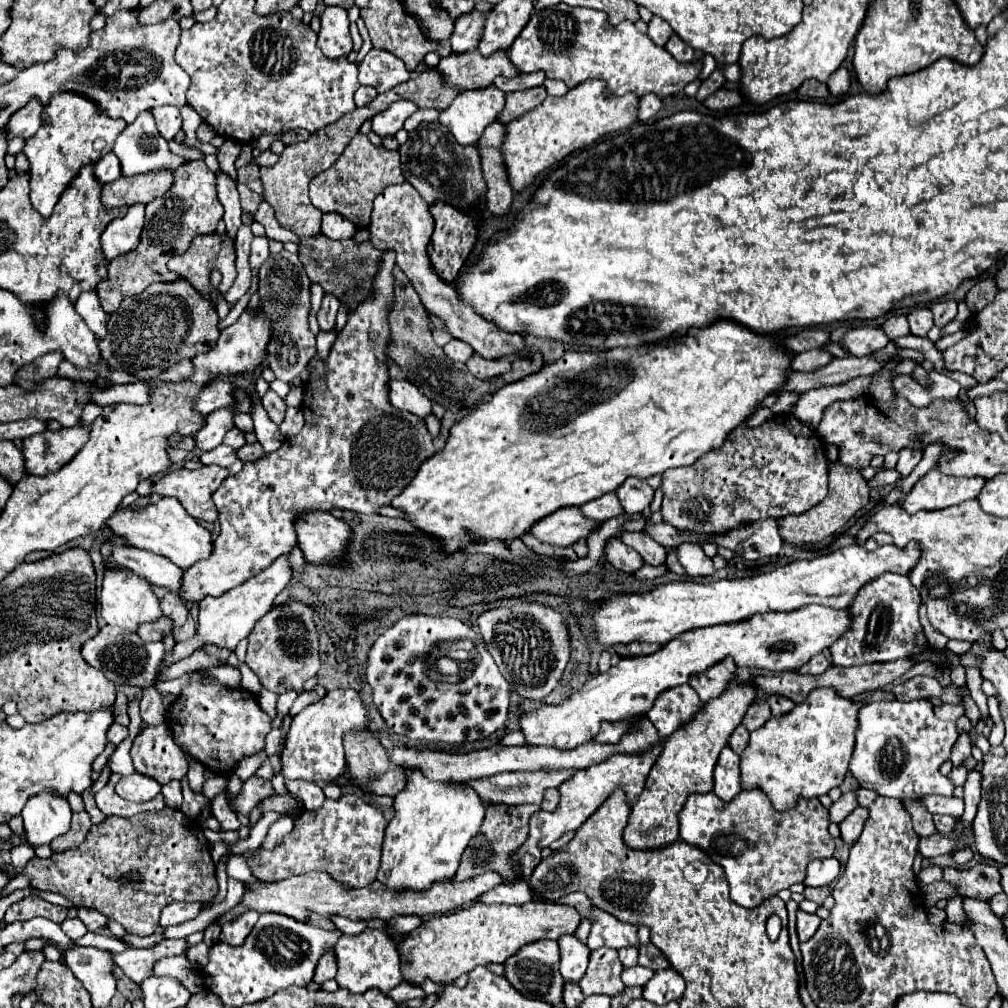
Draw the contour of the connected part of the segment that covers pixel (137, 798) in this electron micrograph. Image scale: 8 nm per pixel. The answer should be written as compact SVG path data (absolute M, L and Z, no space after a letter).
M133 772L119 780L115 792L119 792L119 796L131 802L147 802L161 792L161 784L157 780L149 780L139 772Z

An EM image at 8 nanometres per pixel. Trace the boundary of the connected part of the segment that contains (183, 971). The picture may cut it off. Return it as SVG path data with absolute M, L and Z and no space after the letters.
M187 956L161 958L161 960L153 966L153 976L173 976L173 978L177 978L191 994L203 990L203 986L199 984L199 972L191 966L191 962L187 960Z

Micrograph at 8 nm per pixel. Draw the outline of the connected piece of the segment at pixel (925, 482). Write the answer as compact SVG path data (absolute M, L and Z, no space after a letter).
M931 468L923 478L919 478L911 492L899 500L899 504L909 514L919 510L941 510L977 498L983 484L985 480L979 476L957 478L943 474L939 468Z

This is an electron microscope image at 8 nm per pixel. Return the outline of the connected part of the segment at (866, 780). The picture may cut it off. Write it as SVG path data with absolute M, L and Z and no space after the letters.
M929 700L869 702L859 710L857 744L849 770L863 788L875 790L881 796L897 800L923 798L931 792L949 796L955 786L948 777L939 774L939 766L949 760L957 738L957 726L939 720Z

